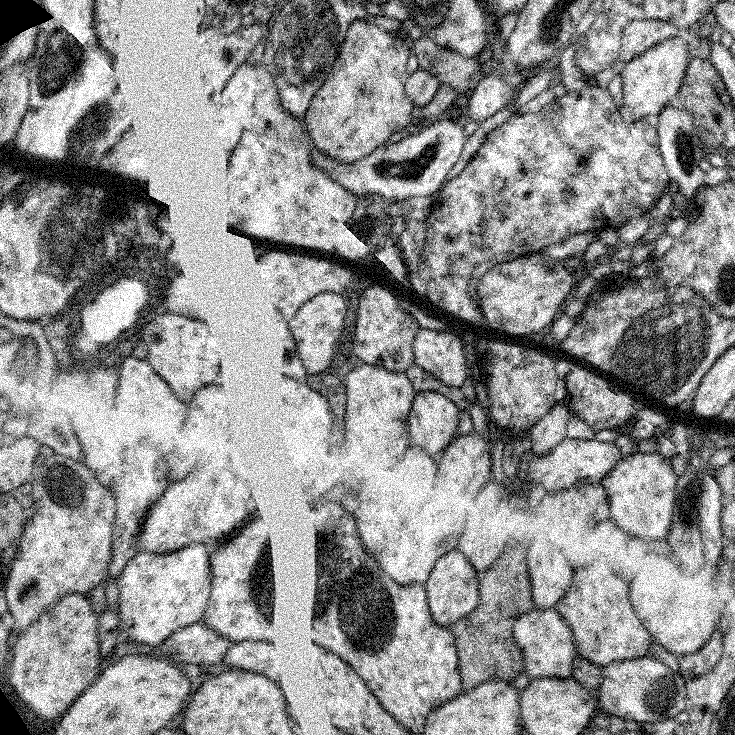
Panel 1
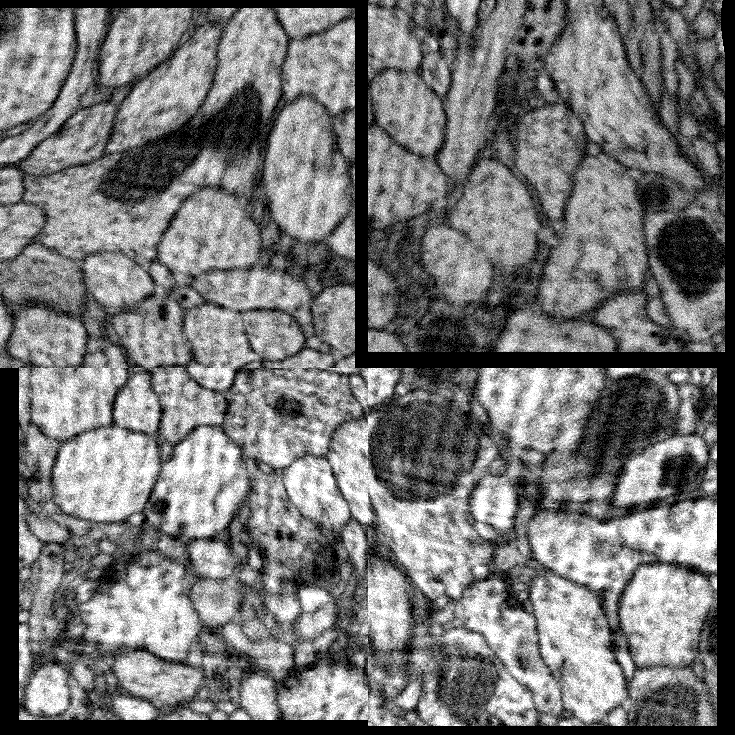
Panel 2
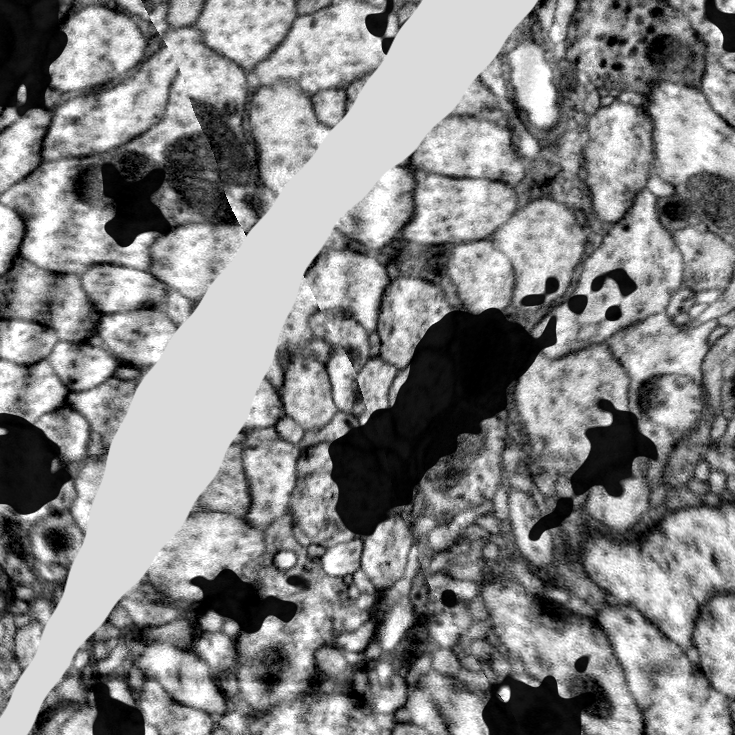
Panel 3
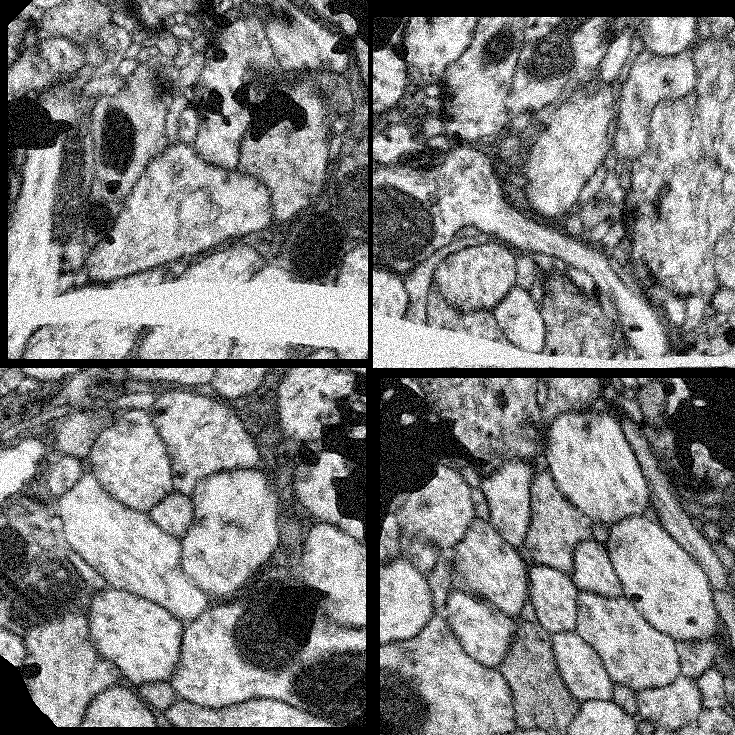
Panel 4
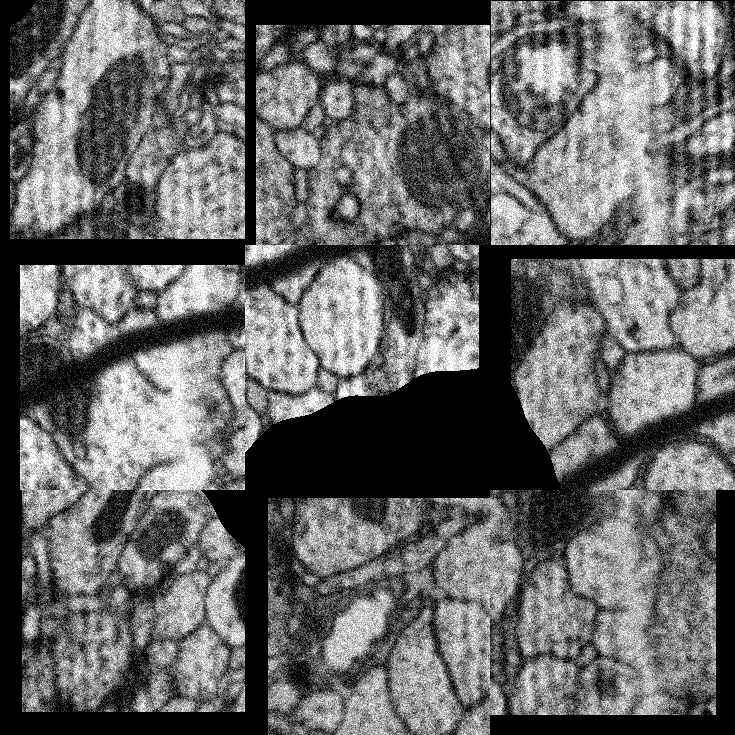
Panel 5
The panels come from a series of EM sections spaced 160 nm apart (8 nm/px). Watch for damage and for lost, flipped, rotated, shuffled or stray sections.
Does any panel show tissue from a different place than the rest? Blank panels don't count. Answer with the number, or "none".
none

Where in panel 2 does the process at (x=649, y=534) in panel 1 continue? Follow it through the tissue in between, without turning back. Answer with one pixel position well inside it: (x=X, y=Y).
(x=185, y=494)

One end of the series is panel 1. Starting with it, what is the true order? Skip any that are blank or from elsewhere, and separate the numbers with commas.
1, 5, 3, 4, 2

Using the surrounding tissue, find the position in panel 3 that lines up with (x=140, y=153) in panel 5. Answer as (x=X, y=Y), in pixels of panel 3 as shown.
(x=707, y=241)

